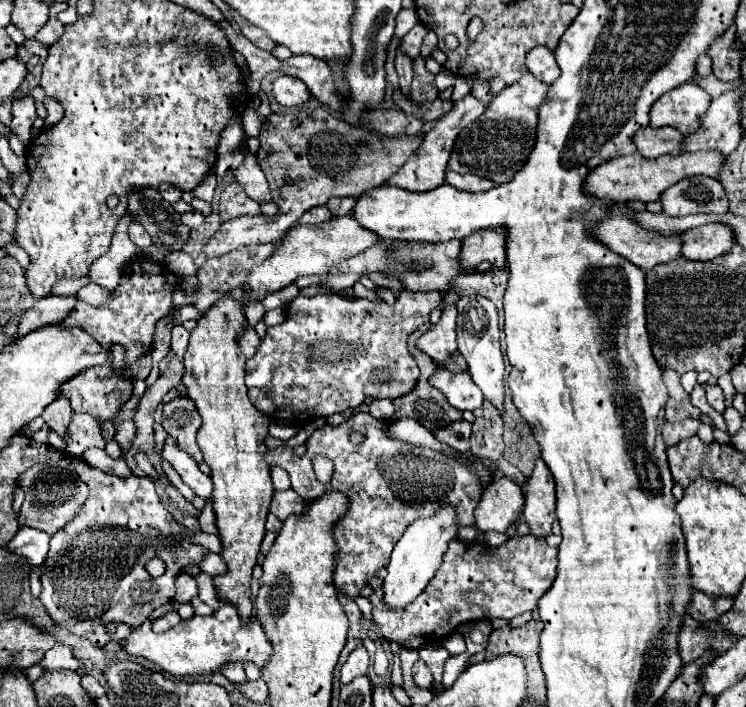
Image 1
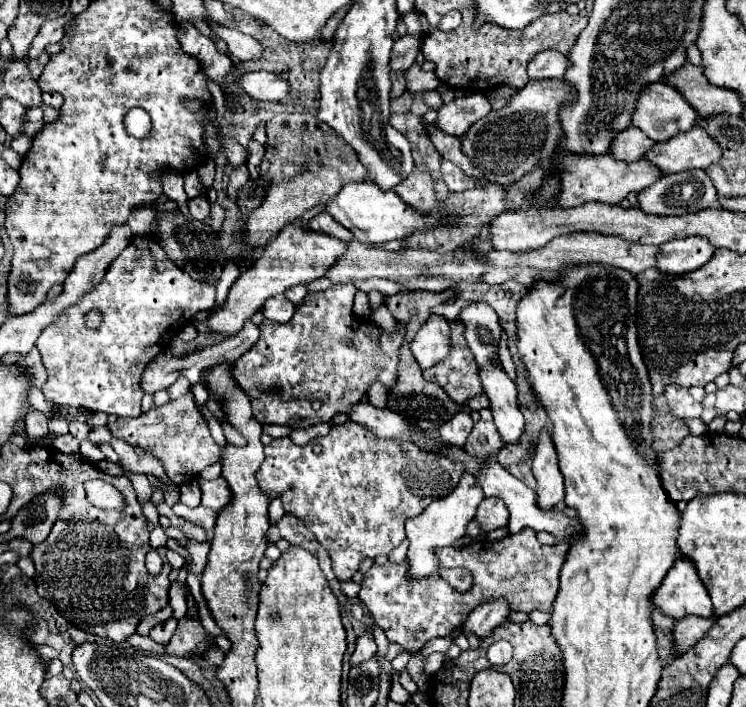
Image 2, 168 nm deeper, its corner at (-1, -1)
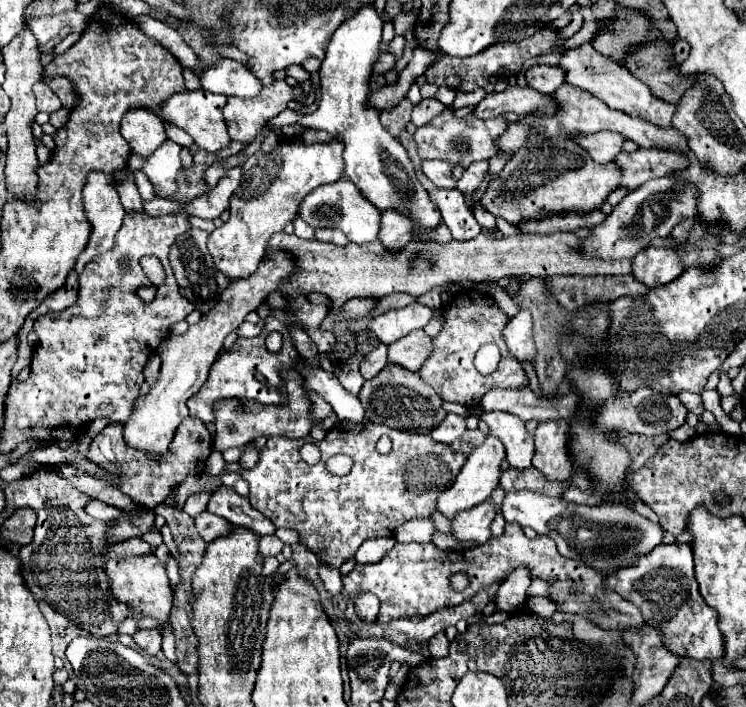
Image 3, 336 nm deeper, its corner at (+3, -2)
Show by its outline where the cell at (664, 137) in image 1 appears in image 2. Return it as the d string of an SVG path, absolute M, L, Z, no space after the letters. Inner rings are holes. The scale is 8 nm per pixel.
M629 127L627 131L615 137L611 155L621 161L639 161L645 157L645 151L649 151L653 145L653 139L649 139L641 129Z

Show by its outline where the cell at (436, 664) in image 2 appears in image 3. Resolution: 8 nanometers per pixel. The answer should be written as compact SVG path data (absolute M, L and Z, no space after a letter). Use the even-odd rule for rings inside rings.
M439 632L439 634L435 634L429 640L429 650L431 650L431 656L447 656L447 652L449 652L449 640L447 640L445 632Z

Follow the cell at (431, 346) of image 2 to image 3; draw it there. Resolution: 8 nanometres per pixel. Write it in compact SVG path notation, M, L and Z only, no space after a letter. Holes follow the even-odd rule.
M413 330L405 338L389 344L389 362L399 364L411 372L417 372L427 356L433 352L431 338L423 330Z

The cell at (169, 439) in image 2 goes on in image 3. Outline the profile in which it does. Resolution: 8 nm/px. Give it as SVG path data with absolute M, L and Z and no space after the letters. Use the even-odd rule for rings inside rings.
M187 416L173 438L173 444L169 446L165 456L156 454L147 454L135 448L129 448L123 440L123 424L109 424L103 432L99 432L91 448L87 452L87 460L97 464L101 470L117 474L121 478L119 489L126 495L130 496L135 502L140 503L148 508L155 508L163 504L169 492L181 484L187 476L195 474L201 476L205 468L205 460L211 454L211 434L207 432L205 424L197 418Z

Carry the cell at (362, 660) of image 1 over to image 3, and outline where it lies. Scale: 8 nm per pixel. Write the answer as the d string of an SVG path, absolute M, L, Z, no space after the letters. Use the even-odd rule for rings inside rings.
M361 592L353 598L353 604L355 604L357 616L363 616L365 622L377 622L377 612L379 612L377 596L373 596L369 592Z

